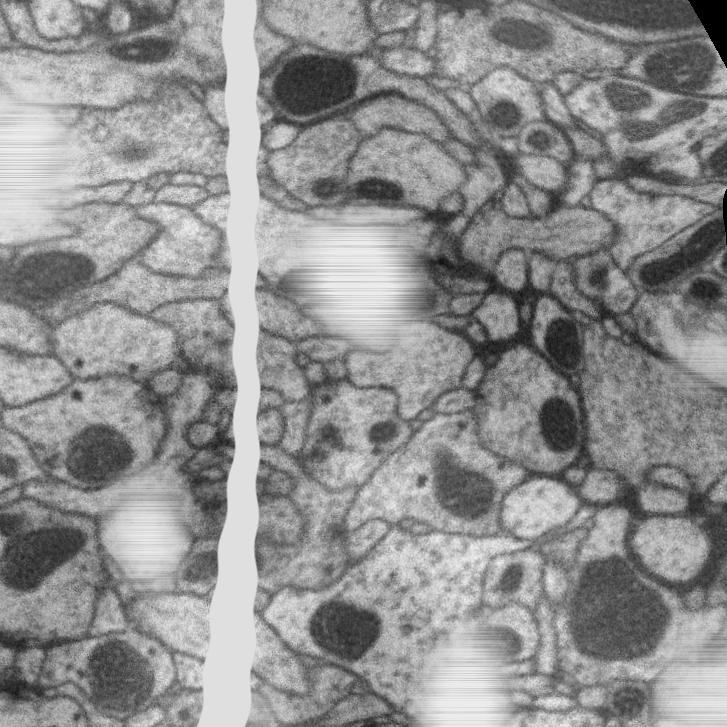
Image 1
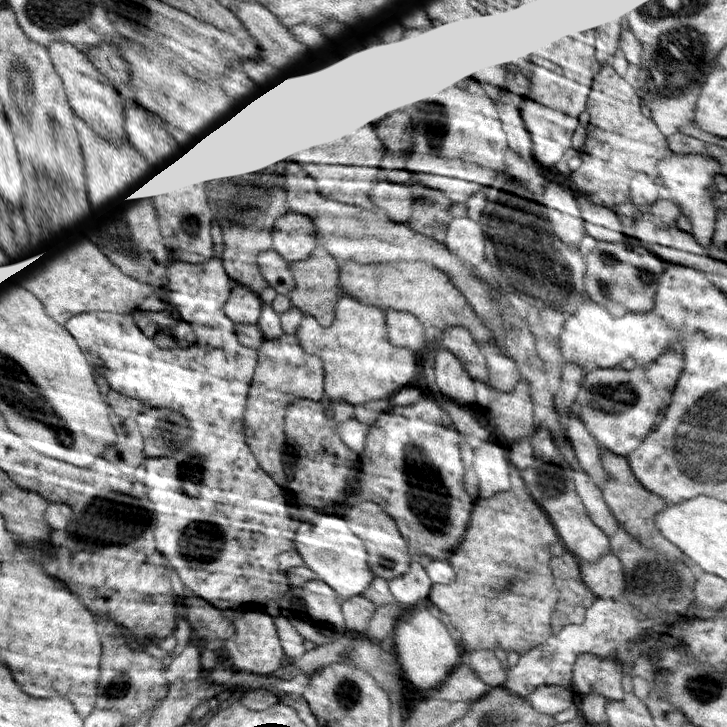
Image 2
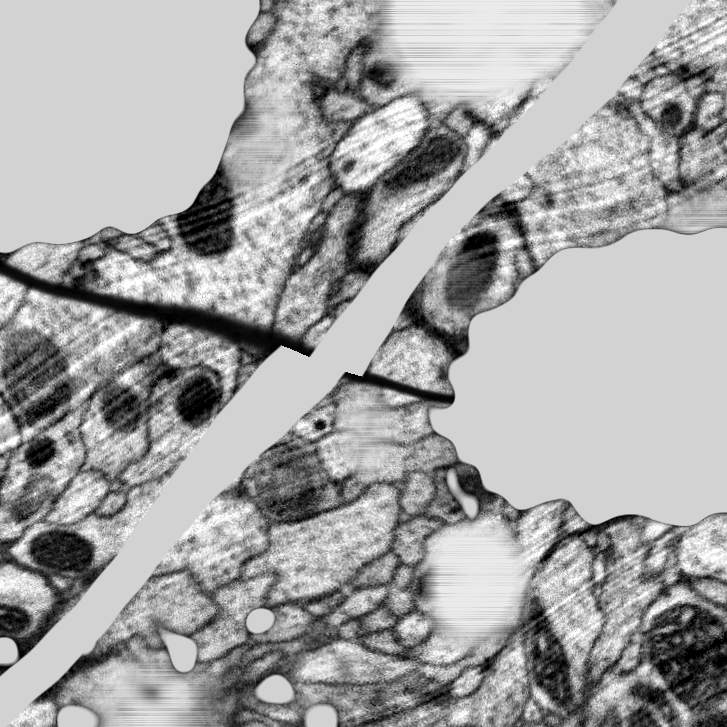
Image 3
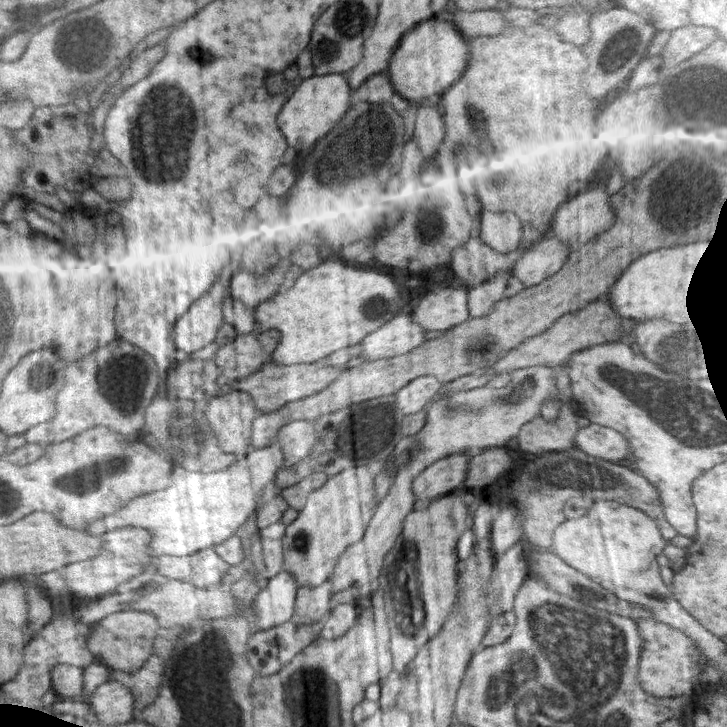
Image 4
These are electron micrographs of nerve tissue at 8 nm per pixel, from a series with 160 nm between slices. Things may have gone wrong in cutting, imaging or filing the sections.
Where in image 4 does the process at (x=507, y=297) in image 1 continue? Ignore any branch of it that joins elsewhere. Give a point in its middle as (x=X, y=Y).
(x=438, y=313)

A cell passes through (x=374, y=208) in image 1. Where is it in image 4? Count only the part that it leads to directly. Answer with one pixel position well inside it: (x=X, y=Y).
(x=416, y=397)

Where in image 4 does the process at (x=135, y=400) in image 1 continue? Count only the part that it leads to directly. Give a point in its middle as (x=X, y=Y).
(x=30, y=396)

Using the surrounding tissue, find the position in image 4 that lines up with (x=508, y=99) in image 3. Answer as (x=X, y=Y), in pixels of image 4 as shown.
(x=451, y=68)

